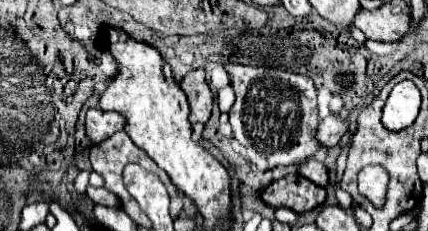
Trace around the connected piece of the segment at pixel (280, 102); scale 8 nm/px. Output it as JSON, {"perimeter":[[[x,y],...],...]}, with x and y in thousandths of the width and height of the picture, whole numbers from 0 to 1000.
{"perimeter":[[[530,273],[526,299],[544,342],[544,385],[554,411],[554,437],[535,481],[535,532],[544,550],[544,593],[577,645],[582,697],[610,740],[680,723],[680,740],[694,749],[694,723],[736,680],[750,645],[750,619],[736,602],[745,472],[731,342],[643,290],[624,299]]]}

